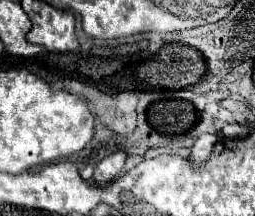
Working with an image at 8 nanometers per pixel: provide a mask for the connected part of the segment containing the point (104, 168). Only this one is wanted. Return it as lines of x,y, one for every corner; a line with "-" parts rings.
117,151
117,153
105,157
105,159
95,167
93,181
99,183
99,185
107,185
109,181
113,181
117,175
123,173
125,159
127,159
127,155
125,155
123,151

